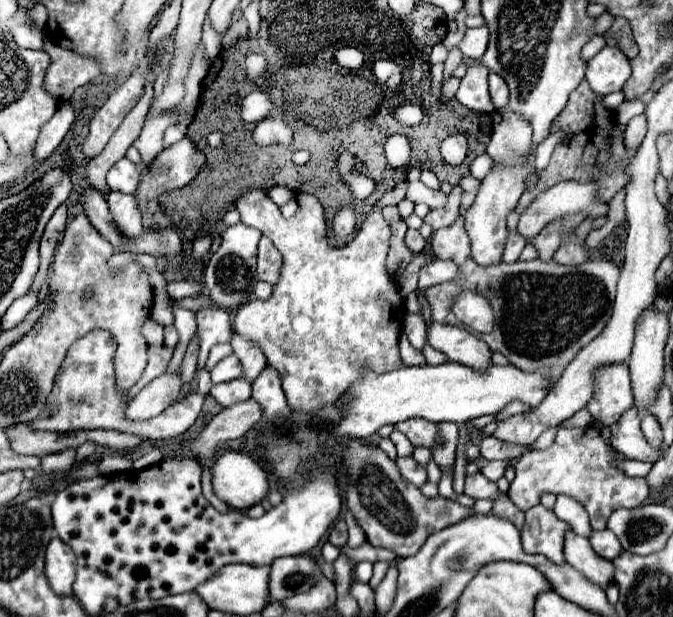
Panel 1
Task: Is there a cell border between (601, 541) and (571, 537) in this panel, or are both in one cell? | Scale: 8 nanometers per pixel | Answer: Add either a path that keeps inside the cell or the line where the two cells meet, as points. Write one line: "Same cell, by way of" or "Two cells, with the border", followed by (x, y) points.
Two cells, with the border (588, 538), (588, 541), (592, 544), (592, 549), (604, 559), (612, 562)

